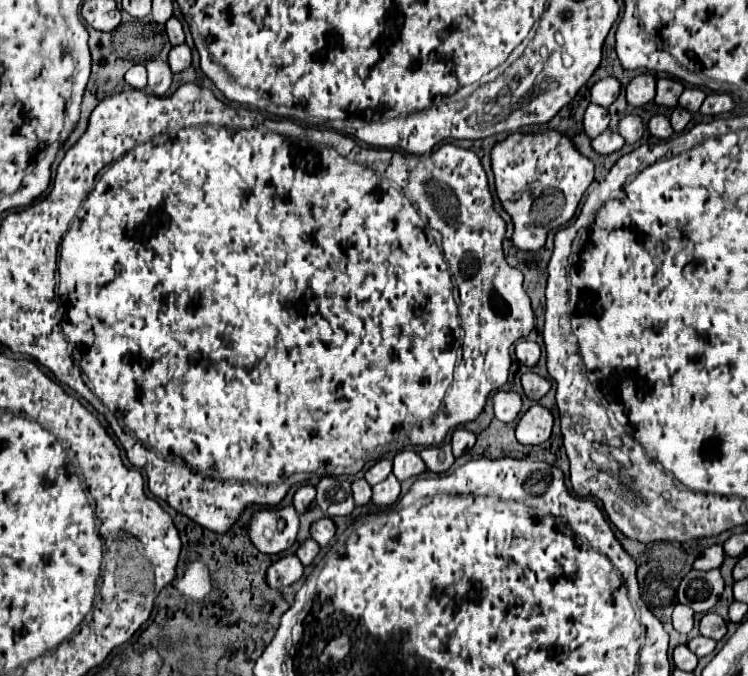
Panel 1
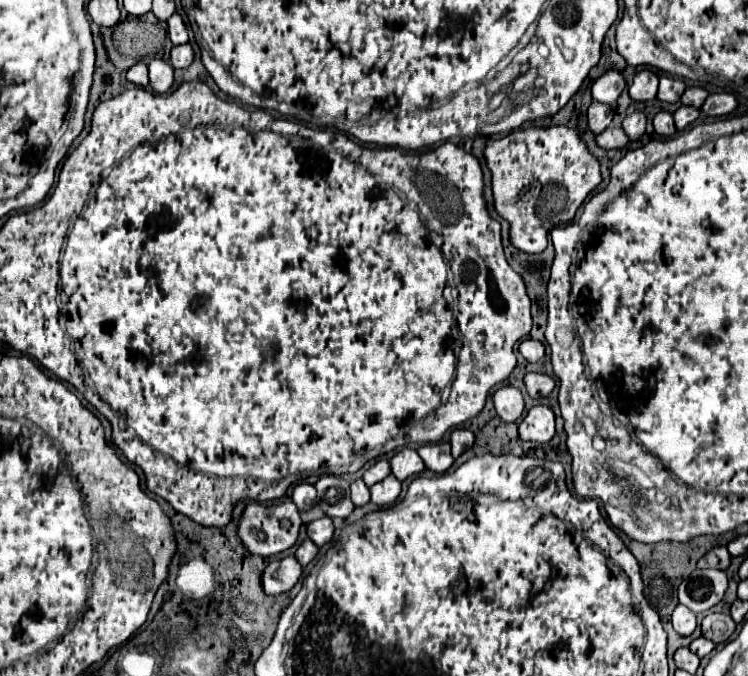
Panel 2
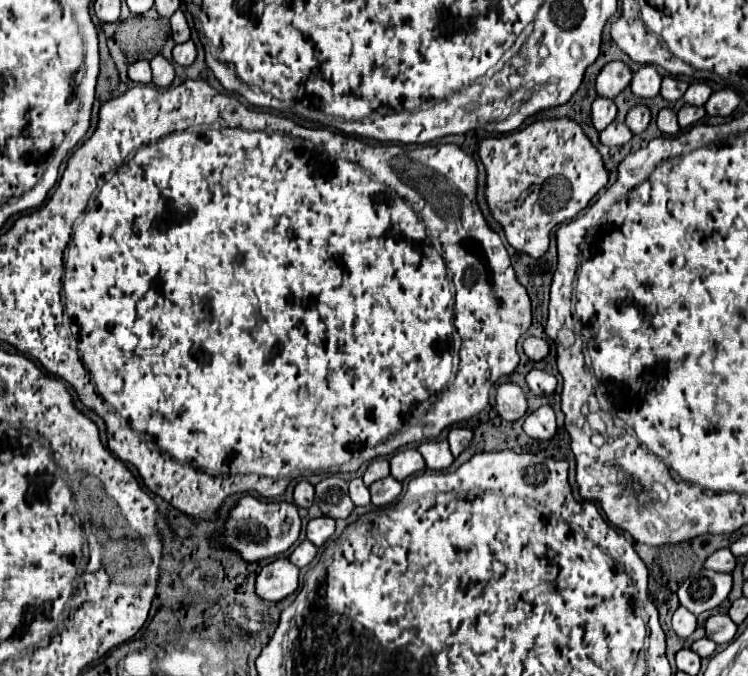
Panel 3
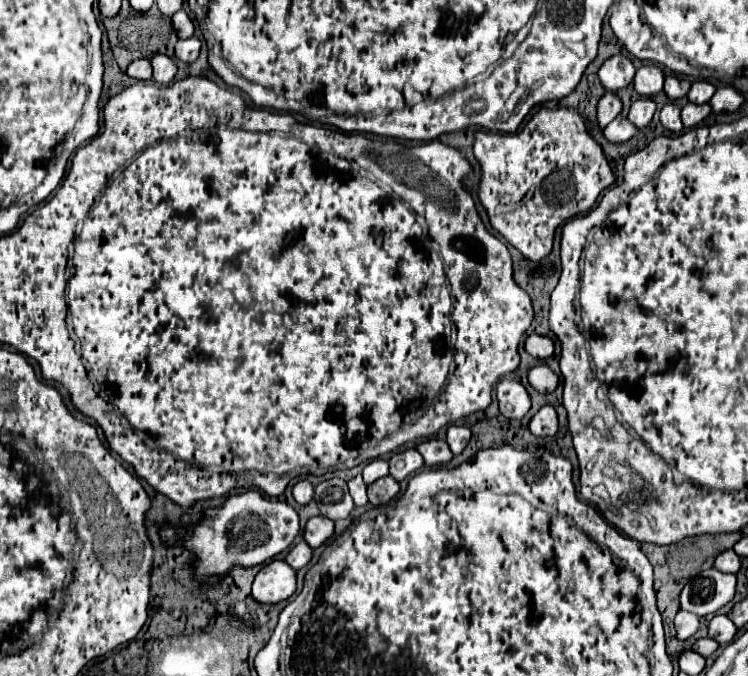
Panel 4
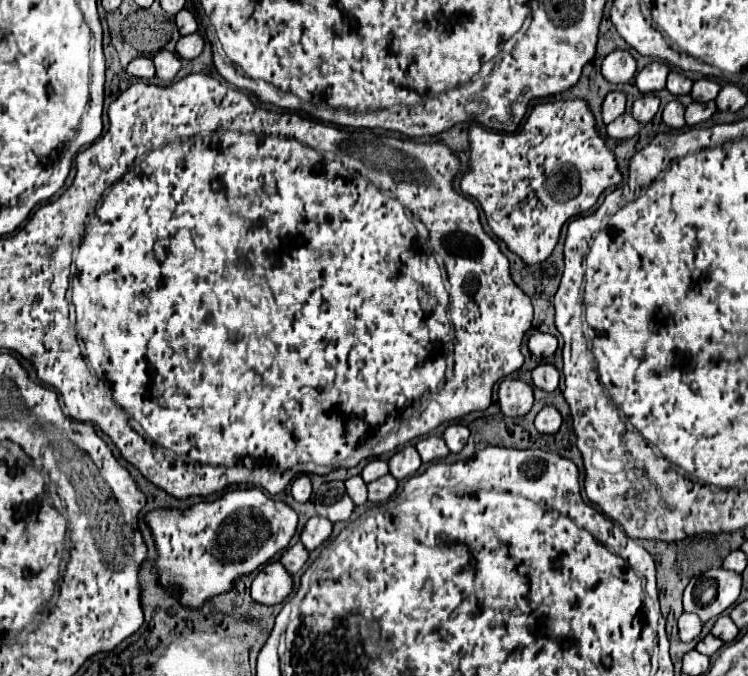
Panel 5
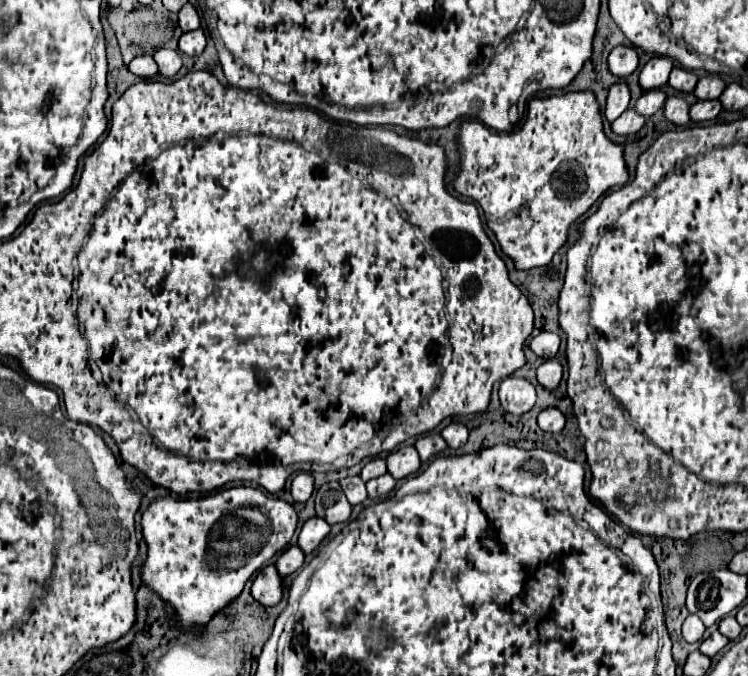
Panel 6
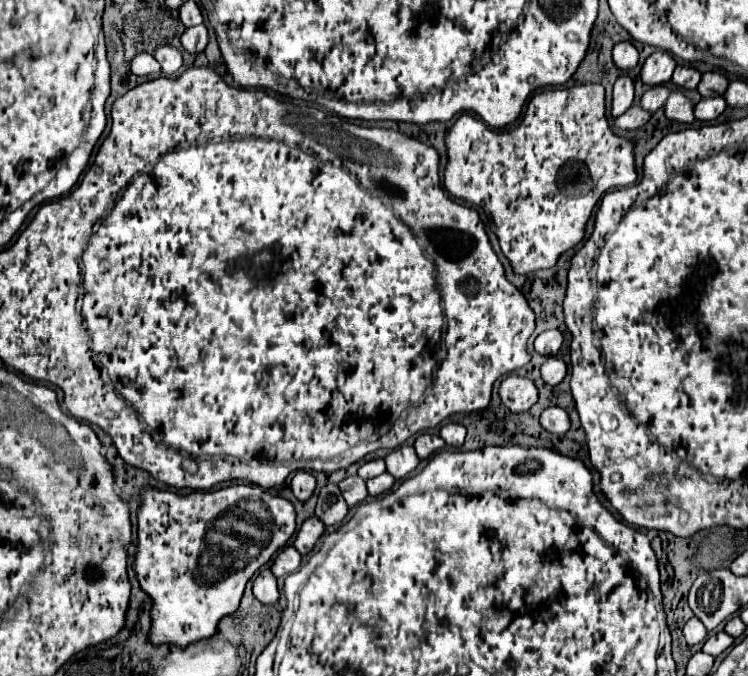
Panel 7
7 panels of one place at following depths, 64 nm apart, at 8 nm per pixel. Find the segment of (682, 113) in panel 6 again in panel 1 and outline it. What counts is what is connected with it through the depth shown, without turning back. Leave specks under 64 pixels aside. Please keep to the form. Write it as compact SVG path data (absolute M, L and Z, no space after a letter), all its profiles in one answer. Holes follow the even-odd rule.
M662 114L650 118L650 122L648 122L648 132L650 132L652 136L660 138L660 140L666 140L666 138L670 138L670 136L674 134L674 130L672 130L672 126L670 126L670 120L668 120L666 116L662 116Z

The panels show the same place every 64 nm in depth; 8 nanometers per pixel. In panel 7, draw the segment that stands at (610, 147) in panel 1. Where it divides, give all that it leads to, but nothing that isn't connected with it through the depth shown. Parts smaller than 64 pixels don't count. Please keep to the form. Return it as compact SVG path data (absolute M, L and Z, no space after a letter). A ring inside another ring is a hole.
M630 106L622 116L618 116L618 118L614 120L614 124L616 124L620 130L636 130L636 128L642 128L642 126L648 122L650 116L652 116L652 114L646 112L646 110L642 110L640 106Z

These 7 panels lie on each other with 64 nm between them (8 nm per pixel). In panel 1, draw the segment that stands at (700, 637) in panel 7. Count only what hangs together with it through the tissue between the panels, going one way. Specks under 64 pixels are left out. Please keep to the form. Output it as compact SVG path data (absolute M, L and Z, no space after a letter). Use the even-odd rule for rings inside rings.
M676 604L674 612L672 612L672 622L678 632L688 634L694 626L694 610L688 608L686 604Z

